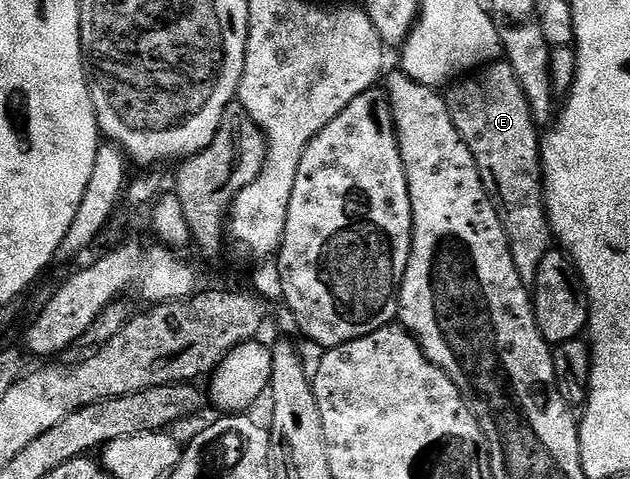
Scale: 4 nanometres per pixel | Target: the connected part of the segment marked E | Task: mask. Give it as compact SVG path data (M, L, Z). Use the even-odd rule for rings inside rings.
M507 61L488 64L476 73L454 82L447 91L449 112L459 129L462 139L468 143L475 157L475 165L479 169L479 177L483 181L489 199L495 205L499 217L503 221L503 229L509 238L511 257L515 261L515 269L519 269L519 277L527 285L533 284L537 276L539 264L543 257L554 246L553 230L549 228L549 215L545 211L545 185L541 169L541 139L539 124L533 119L527 97Z

